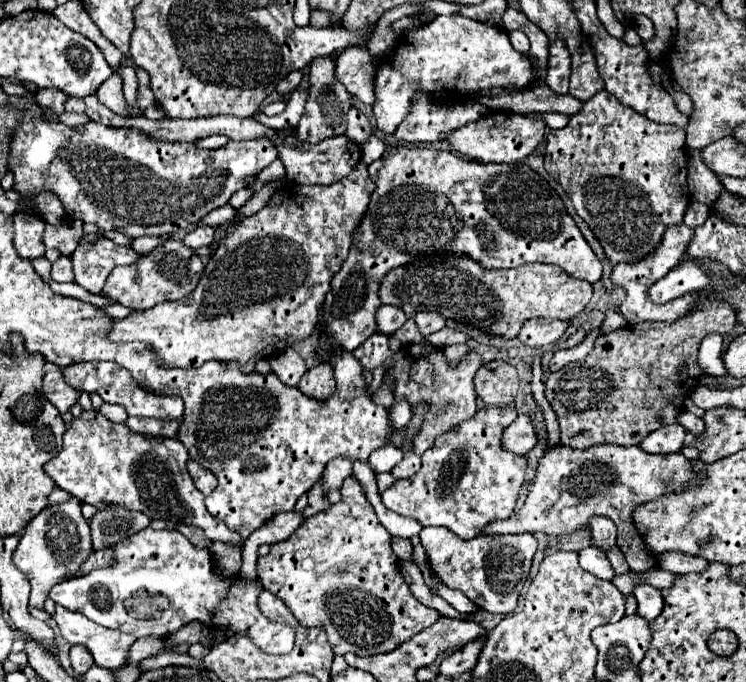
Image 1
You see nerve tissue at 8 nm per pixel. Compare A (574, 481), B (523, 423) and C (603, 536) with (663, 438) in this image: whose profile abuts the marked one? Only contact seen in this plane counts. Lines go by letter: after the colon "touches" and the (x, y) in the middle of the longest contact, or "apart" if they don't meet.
A: touches (656, 453)
B: apart
C: apart

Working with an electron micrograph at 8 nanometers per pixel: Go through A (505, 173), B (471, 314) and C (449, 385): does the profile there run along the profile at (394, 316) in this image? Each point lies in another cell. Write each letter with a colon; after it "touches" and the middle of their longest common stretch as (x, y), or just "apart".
A: touches (374, 318)
B: touches (397, 307)
C: touches (382, 333)

